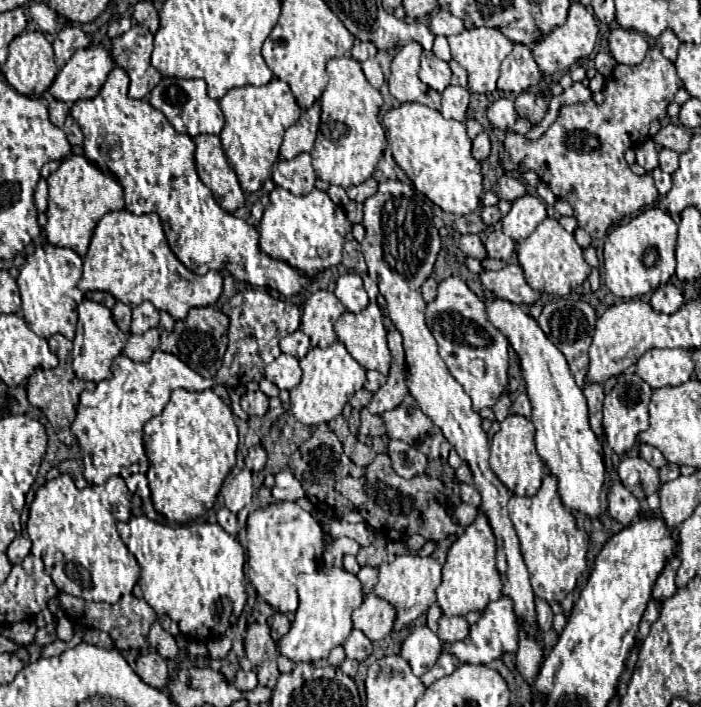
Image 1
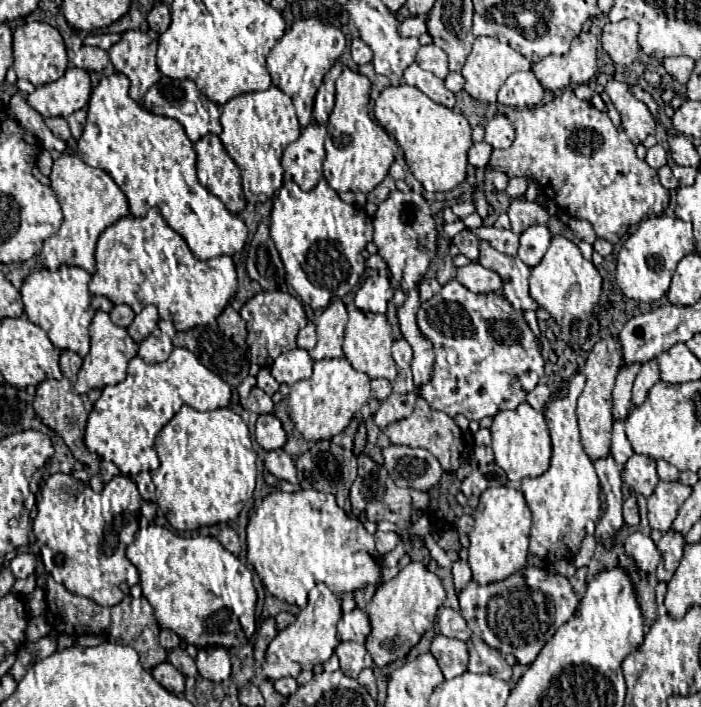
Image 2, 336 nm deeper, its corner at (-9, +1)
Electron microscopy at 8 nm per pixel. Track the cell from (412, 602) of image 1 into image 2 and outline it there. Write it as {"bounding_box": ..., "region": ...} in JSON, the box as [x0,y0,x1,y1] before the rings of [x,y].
{"bounding_box":[366,562,446,668],"region":[[[410,562],[398,572],[396,578],[384,582],[366,606],[366,614],[372,626],[366,638],[366,650],[370,652],[374,664],[384,668],[390,662],[406,658],[408,652],[420,642],[422,634],[434,626],[436,612],[444,600],[446,592],[440,578],[428,572],[428,568],[420,562]]]}

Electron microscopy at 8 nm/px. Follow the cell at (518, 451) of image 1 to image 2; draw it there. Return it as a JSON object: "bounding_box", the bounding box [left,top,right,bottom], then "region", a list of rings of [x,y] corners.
{"bounding_box":[492,402,552,484],"region":[[[522,402],[514,410],[502,410],[494,416],[492,428],[492,450],[496,456],[496,464],[506,472],[508,480],[518,484],[522,478],[536,478],[544,474],[550,466],[552,456],[552,444],[548,426],[542,412],[536,412],[528,402]]]}

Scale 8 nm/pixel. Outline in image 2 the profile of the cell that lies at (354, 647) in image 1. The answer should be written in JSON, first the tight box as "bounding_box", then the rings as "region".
{"bounding_box":[334,642,372,678],"region":[[[340,642],[334,652],[340,658],[340,670],[350,678],[358,678],[364,668],[372,668],[372,658],[362,644]]]}

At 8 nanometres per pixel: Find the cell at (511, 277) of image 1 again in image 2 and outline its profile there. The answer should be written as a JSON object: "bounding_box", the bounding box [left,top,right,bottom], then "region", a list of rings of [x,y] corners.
{"bounding_box":[456,262,502,292],"region":[[[470,262],[464,268],[458,268],[456,280],[466,286],[470,292],[500,292],[502,280],[496,272],[486,270],[480,262]]]}

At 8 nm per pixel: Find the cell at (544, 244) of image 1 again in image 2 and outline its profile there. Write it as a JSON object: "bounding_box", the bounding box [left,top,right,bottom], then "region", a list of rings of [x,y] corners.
{"bounding_box":[530,236,602,326],"region":[[[554,236],[552,244],[538,266],[532,268],[530,274],[530,296],[536,304],[546,310],[560,326],[572,326],[578,320],[590,316],[596,306],[602,290],[602,278],[596,266],[582,258],[576,244],[566,240],[564,236]]]}

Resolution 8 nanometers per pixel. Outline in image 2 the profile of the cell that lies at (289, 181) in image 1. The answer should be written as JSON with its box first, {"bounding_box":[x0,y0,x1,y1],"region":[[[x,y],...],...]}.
{"bounding_box":[282,124,327,190],"region":[[[310,124],[302,128],[302,134],[292,142],[282,154],[284,180],[292,180],[304,190],[312,190],[322,178],[324,162],[324,138],[327,136],[326,124]]]}

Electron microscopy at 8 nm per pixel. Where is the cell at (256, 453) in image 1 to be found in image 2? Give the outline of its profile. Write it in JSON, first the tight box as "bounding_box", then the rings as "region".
{"bounding_box":[256,414,286,450],"region":[[[260,414],[256,420],[256,442],[264,450],[278,450],[286,442],[286,432],[274,414]]]}

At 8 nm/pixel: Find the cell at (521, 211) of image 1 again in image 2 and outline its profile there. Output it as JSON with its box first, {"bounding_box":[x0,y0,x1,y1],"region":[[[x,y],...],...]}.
{"bounding_box":[518,226,552,268],"region":[[[532,226],[532,228],[524,230],[522,236],[520,236],[518,258],[526,266],[534,268],[542,260],[542,256],[546,254],[546,250],[550,246],[550,240],[552,240],[552,236],[550,236],[546,226]]]}

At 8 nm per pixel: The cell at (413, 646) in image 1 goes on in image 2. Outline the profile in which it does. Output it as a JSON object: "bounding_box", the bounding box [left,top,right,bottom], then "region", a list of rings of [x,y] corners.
{"bounding_box":[430,636,468,678],"region":[[[436,636],[432,646],[430,646],[430,652],[434,654],[434,658],[438,660],[440,664],[440,670],[446,678],[454,678],[454,676],[460,676],[468,670],[468,646],[466,642],[462,640],[456,640],[456,638],[446,638],[446,636]]]}

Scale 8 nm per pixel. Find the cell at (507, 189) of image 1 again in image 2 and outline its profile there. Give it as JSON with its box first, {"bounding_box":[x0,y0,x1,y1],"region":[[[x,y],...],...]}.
{"bounding_box":[508,198,550,234],"region":[[[524,198],[510,200],[508,216],[510,216],[514,234],[522,234],[526,228],[530,228],[534,224],[548,226],[548,222],[550,222],[550,214],[542,206],[538,206],[536,202],[528,202]]]}

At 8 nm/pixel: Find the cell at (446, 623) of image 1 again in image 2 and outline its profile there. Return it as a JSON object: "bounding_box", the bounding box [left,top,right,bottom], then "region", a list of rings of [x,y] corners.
{"bounding_box":[438,608,472,640],"region":[[[440,608],[438,612],[438,628],[442,636],[448,638],[458,638],[458,640],[468,640],[472,636],[466,620],[462,618],[460,612],[452,608]]]}

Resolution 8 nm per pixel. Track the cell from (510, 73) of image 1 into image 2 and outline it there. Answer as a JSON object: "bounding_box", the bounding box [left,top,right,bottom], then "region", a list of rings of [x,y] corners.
{"bounding_box":[498,70,544,108],"region":[[[532,70],[512,74],[498,92],[498,104],[512,108],[536,106],[542,98],[544,98],[544,88],[536,80]]]}

